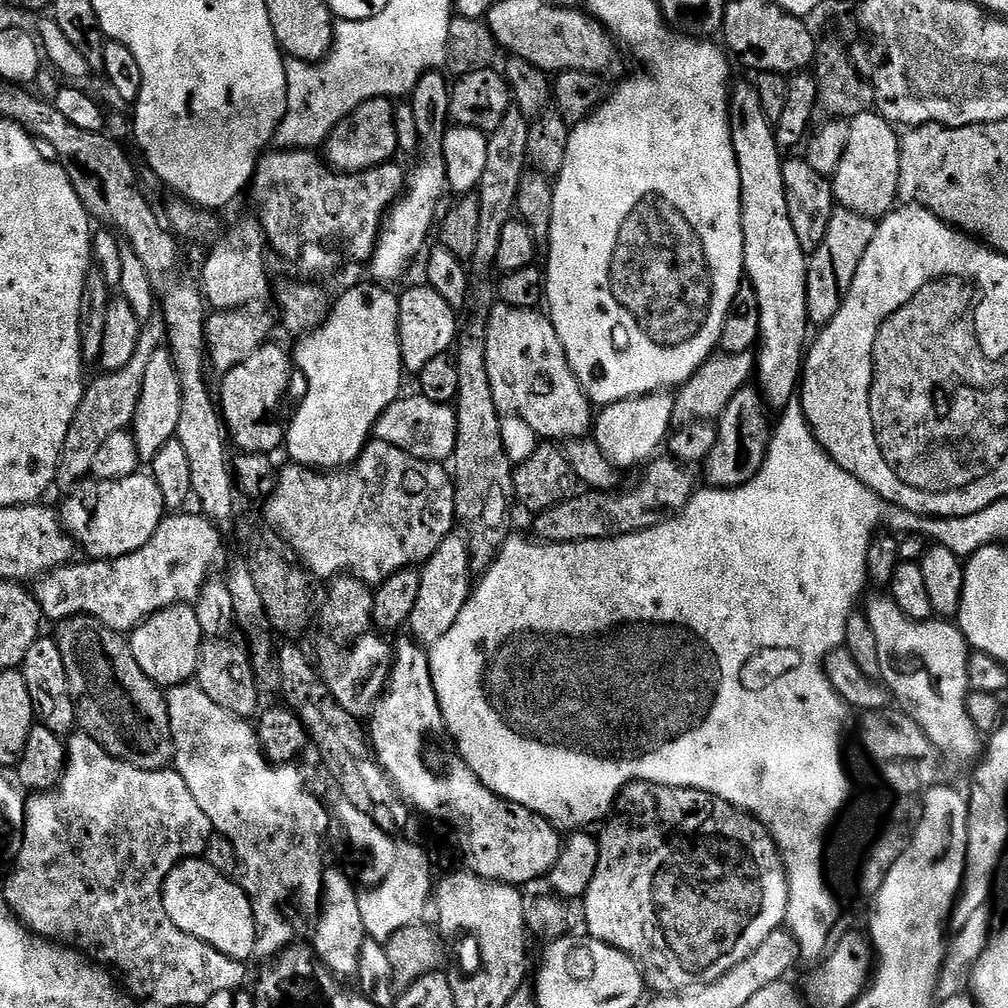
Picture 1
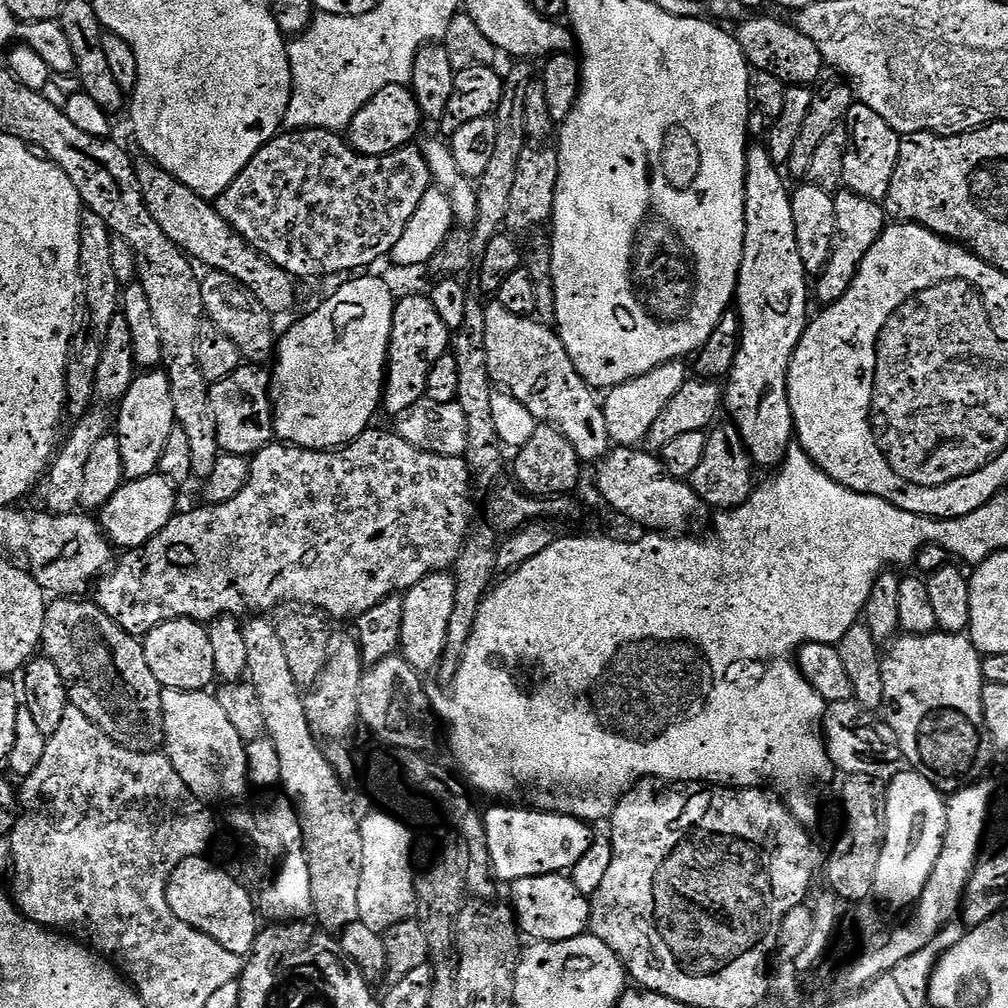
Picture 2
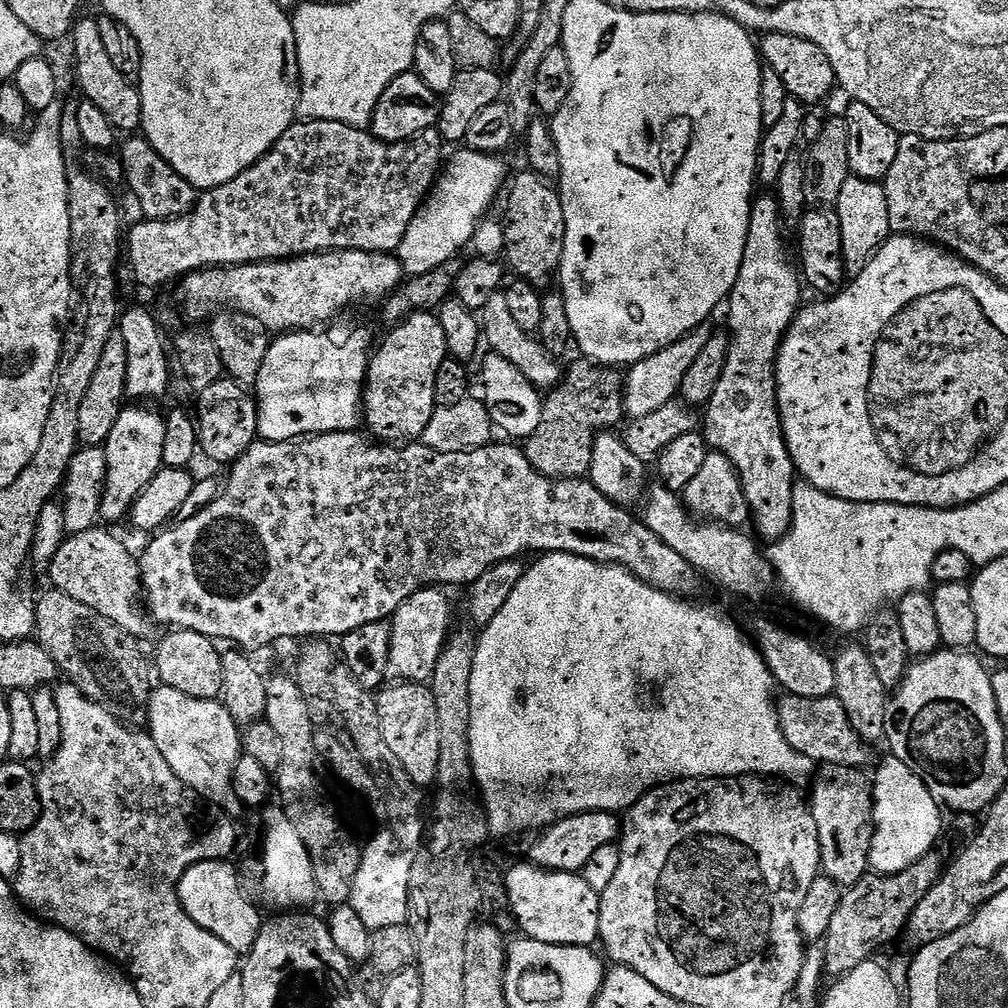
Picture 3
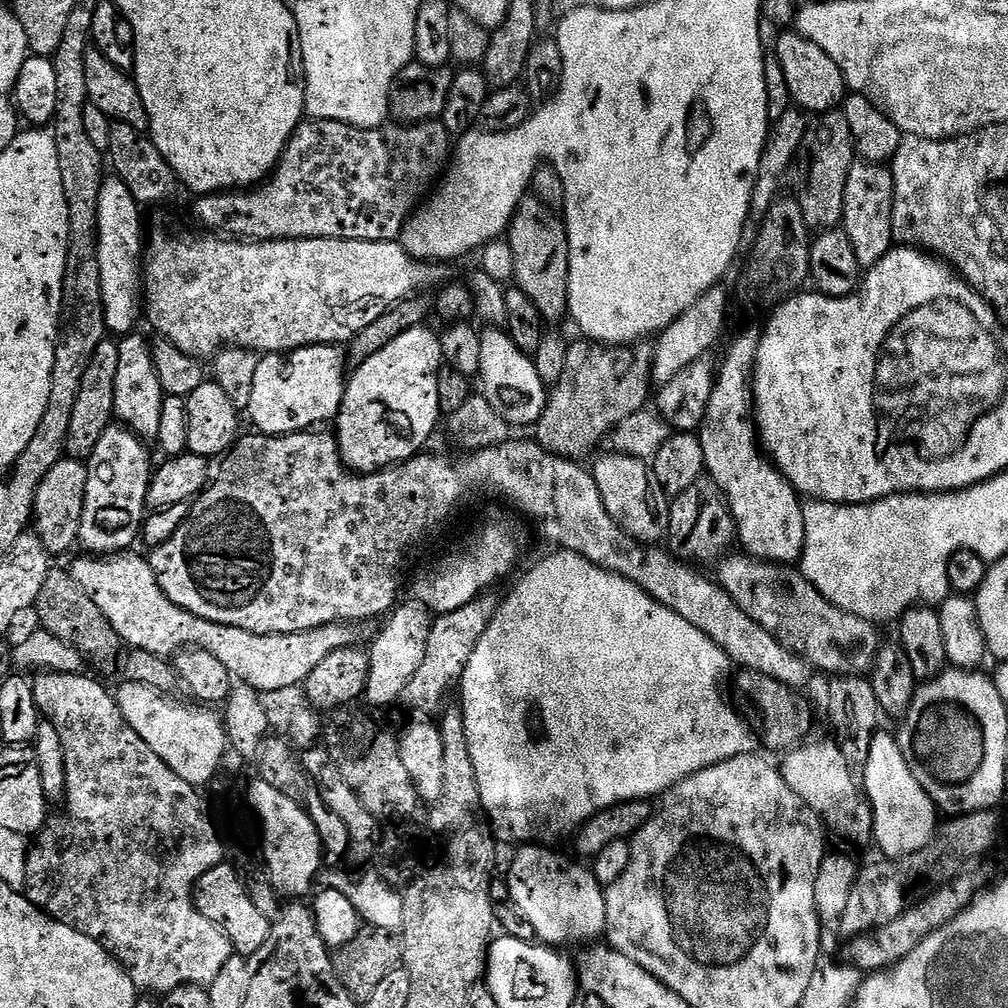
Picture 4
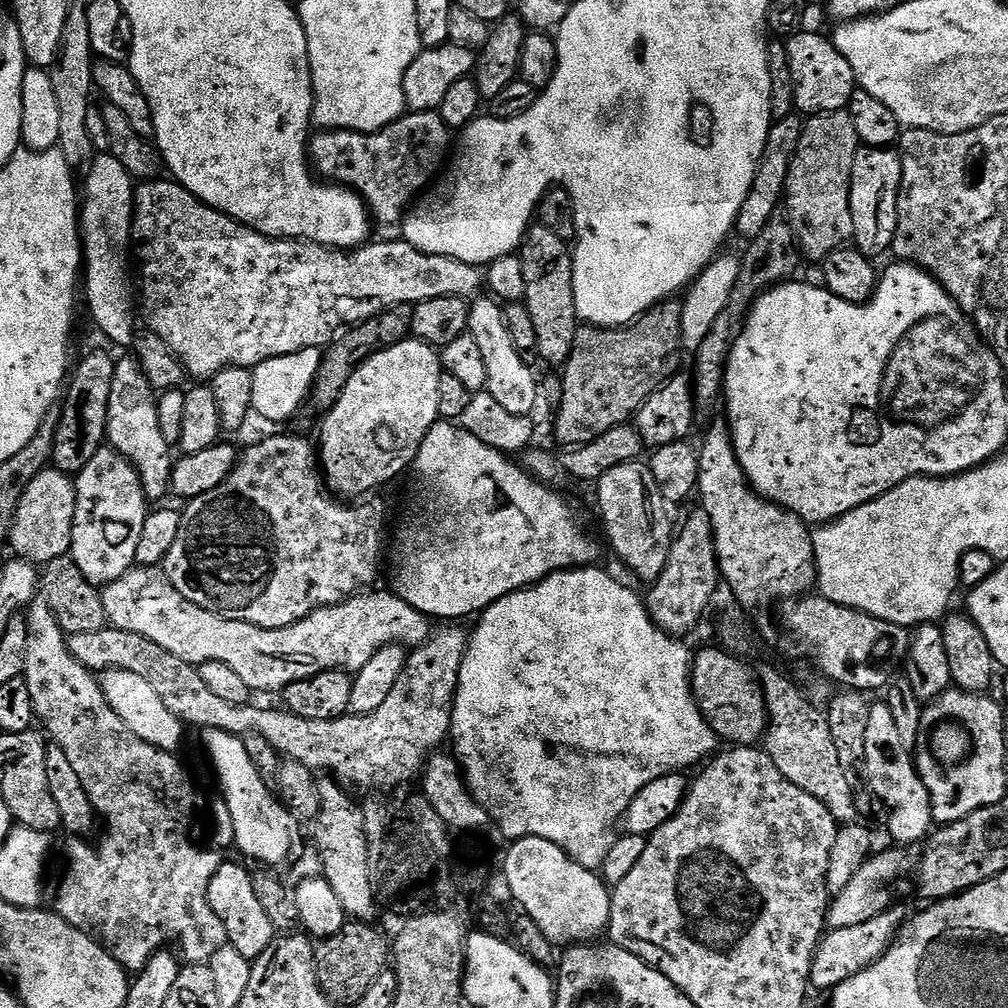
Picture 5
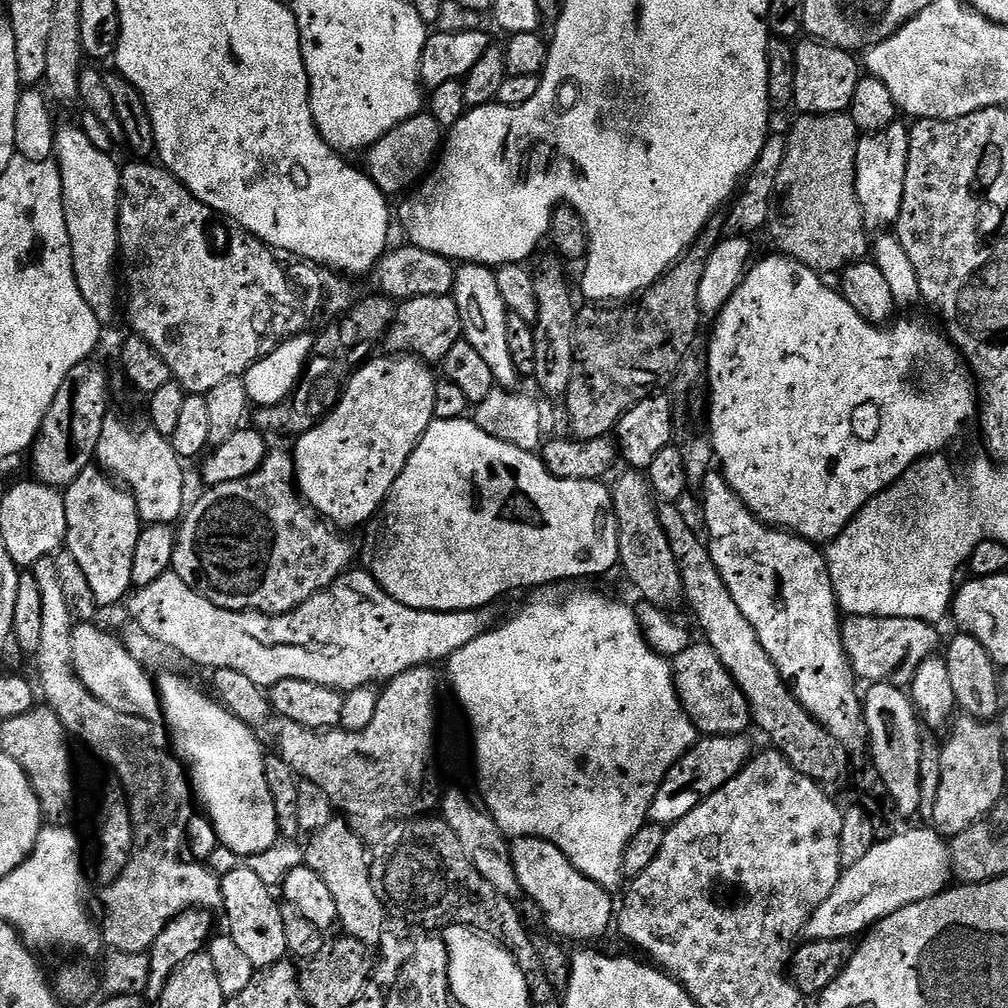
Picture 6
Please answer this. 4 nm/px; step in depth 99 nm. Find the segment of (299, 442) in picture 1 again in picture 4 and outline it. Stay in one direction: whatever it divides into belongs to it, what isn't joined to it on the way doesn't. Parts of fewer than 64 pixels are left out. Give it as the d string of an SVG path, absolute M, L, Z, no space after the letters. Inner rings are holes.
M297 348L295 352L283 355L276 354L271 358L261 359L258 374L254 374L254 395L246 416L252 419L257 433L266 436L288 436L292 432L306 432L327 422L335 421L340 414L344 386L346 383L346 356L340 350L317 350L316 348Z

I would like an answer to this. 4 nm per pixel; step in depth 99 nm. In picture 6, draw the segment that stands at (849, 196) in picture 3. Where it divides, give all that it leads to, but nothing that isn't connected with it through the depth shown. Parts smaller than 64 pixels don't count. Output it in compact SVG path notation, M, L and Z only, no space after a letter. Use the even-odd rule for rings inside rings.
M897 122L881 132L861 135L858 142L856 189L864 224L869 230L891 229L902 210L902 190L906 186L906 158L910 158L908 130L907 123Z

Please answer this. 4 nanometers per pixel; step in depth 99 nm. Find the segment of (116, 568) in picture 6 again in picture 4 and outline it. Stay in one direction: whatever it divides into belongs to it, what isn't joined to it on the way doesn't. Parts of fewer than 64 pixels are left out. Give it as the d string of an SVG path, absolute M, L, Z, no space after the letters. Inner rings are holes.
M110 426L98 438L98 446L94 446L94 454L88 457L86 467L86 502L82 506L82 522L80 523L79 547L85 553L95 554L101 558L115 556L129 551L132 543L141 539L141 528L146 517L148 487L152 481L154 463L148 457L145 441L135 436L123 426Z

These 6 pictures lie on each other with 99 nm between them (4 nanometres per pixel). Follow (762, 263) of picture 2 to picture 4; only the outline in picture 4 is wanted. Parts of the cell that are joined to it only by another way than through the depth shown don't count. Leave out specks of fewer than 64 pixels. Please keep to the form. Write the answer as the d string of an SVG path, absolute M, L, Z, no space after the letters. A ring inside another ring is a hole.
M748 328L732 340L724 360L719 363L714 394L706 406L706 418L698 430L702 455L706 458L704 471L722 490L736 523L736 538L747 555L770 564L792 566L804 553L806 522L804 504L796 487L762 451L756 430L752 399L752 372L756 369L761 329Z

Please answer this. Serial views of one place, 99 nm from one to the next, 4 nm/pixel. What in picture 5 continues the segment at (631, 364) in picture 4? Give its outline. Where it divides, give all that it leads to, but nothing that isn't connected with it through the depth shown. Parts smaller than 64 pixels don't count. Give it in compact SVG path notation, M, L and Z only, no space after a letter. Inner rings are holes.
M676 298L655 304L623 328L577 327L574 350L562 368L562 404L554 412L560 446L585 444L614 426L629 423L646 398L681 371L681 338L682 303Z

